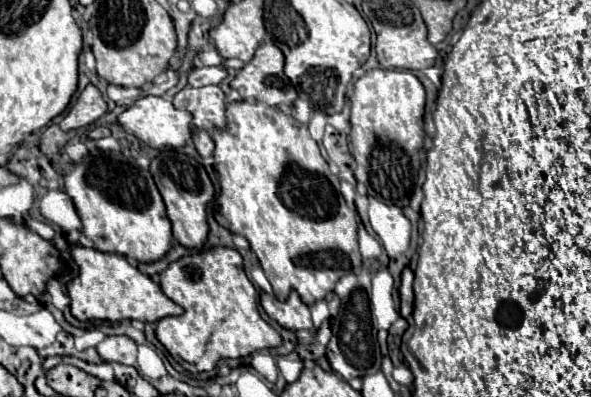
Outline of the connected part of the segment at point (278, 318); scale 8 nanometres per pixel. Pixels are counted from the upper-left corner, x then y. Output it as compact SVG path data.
M294 291L290 293L286 301L278 301L276 297L262 293L260 303L264 311L268 313L268 317L274 319L284 329L290 329L290 331L302 331L302 329L312 331L314 329L308 305L302 303L300 295L294 295Z

